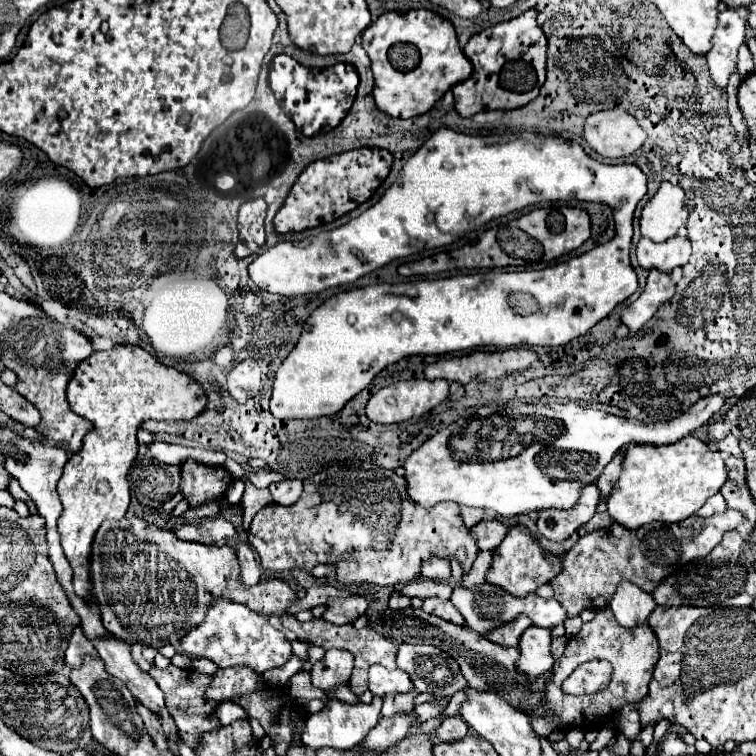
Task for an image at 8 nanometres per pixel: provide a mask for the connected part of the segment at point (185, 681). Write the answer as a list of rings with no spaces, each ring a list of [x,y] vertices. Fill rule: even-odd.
[[[169,665],[167,669],[159,669],[159,667],[151,667],[149,675],[157,681],[159,689],[165,693],[165,705],[177,725],[177,733],[181,737],[181,741],[185,745],[189,745],[191,749],[199,747],[199,733],[203,731],[213,731],[217,727],[221,727],[217,721],[207,719],[207,715],[211,711],[217,709],[217,705],[213,705],[211,701],[205,701],[205,687],[211,683],[211,675],[201,675],[193,669],[179,669],[175,665]]]

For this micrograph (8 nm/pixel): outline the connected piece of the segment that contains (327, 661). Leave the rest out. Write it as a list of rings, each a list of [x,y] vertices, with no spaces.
[[[329,649],[325,657],[313,665],[311,677],[317,689],[331,689],[335,685],[347,683],[353,671],[353,655],[343,649]]]

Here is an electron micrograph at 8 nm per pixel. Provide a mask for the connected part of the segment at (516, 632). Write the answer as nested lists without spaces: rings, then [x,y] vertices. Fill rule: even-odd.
[[[523,615],[523,617],[517,617],[513,623],[501,627],[501,629],[493,629],[487,639],[493,641],[493,643],[497,643],[497,645],[503,645],[503,647],[517,647],[521,633],[523,633],[529,625],[531,625],[529,617]]]

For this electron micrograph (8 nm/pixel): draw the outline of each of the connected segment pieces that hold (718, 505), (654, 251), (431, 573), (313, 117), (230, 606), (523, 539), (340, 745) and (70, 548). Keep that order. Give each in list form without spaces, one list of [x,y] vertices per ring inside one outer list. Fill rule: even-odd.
[[[717,493],[717,495],[709,497],[709,501],[705,501],[705,505],[697,511],[697,515],[701,515],[701,517],[711,517],[711,515],[715,515],[715,513],[723,513],[725,509],[727,509],[727,505],[725,505],[723,497]]]
[[[641,237],[637,243],[637,263],[641,269],[659,269],[669,273],[673,267],[685,265],[691,257],[691,241],[687,237],[671,237],[663,243],[653,243],[651,239]]]
[[[431,557],[421,567],[421,577],[425,577],[425,579],[437,579],[437,581],[443,581],[445,579],[447,581],[451,577],[449,561],[445,561],[441,557]]]
[[[275,55],[269,65],[269,83],[281,109],[293,119],[297,129],[303,135],[313,137],[331,131],[347,115],[355,99],[359,75],[357,69],[353,69],[353,65],[347,63],[317,69],[317,67],[305,67],[289,55]]]
[[[225,599],[213,601],[205,621],[181,637],[181,651],[193,657],[205,657],[217,667],[245,665],[257,673],[265,673],[267,669],[287,663],[293,653],[289,639],[281,631],[269,627],[269,621],[263,615],[251,611],[247,605]]]
[[[511,527],[501,545],[493,551],[493,563],[487,573],[487,581],[503,587],[513,597],[525,597],[533,593],[543,583],[549,583],[557,573],[561,571],[561,559],[555,555],[545,553],[539,543],[533,539],[533,535],[523,527]]]
[[[373,697],[373,701],[369,705],[357,703],[357,705],[349,705],[343,701],[327,701],[325,707],[319,713],[309,715],[307,727],[301,733],[301,743],[313,749],[321,749],[321,747],[333,747],[333,749],[353,749],[357,745],[363,743],[363,739],[367,737],[367,733],[377,725],[381,715],[381,697]]]
[[[119,345],[119,347],[109,349],[109,351],[97,351],[89,359],[81,361],[77,365],[73,381],[67,387],[67,399],[69,399],[71,409],[77,415],[81,415],[93,423],[93,431],[89,431],[85,435],[81,451],[75,453],[67,461],[67,465],[63,469],[63,477],[57,485],[61,503],[63,503],[63,513],[59,517],[61,545],[63,545],[65,557],[69,559],[69,563],[73,565],[73,571],[75,571],[75,579],[73,579],[75,593],[81,597],[87,597],[91,591],[89,557],[91,557],[91,543],[93,543],[95,531],[99,529],[99,525],[105,519],[125,517],[127,507],[129,507],[131,493],[129,493],[127,473],[129,473],[133,459],[137,455],[137,439],[135,439],[137,427],[145,419],[157,419],[157,421],[161,421],[161,419],[193,419],[205,409],[207,395],[205,395],[201,383],[197,383],[193,377],[179,373],[173,367],[165,367],[145,349],[141,349],[137,345]]]

